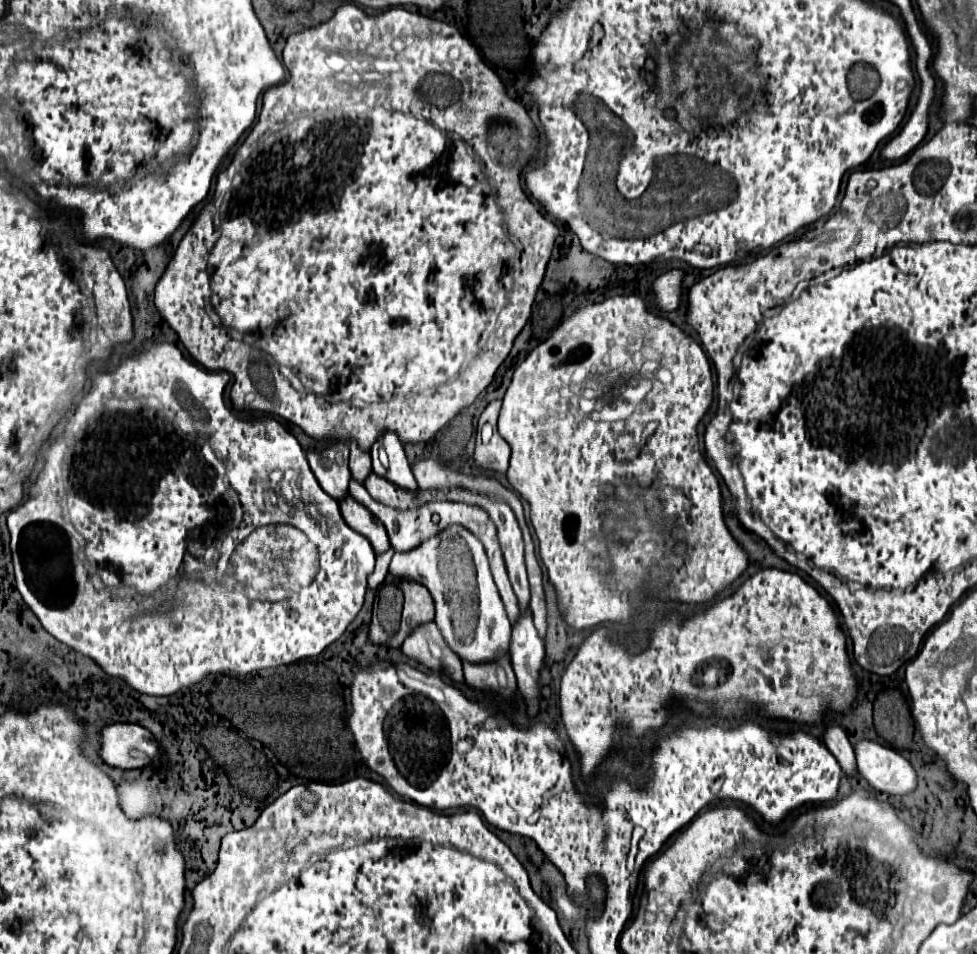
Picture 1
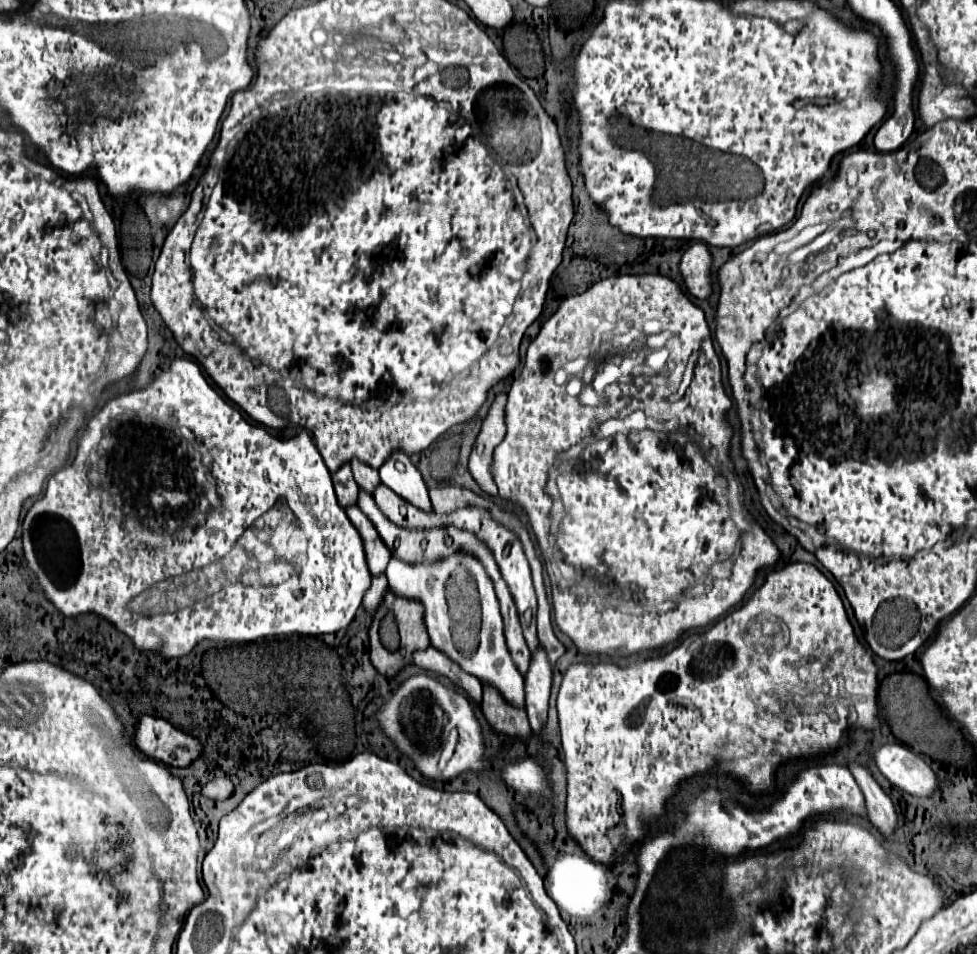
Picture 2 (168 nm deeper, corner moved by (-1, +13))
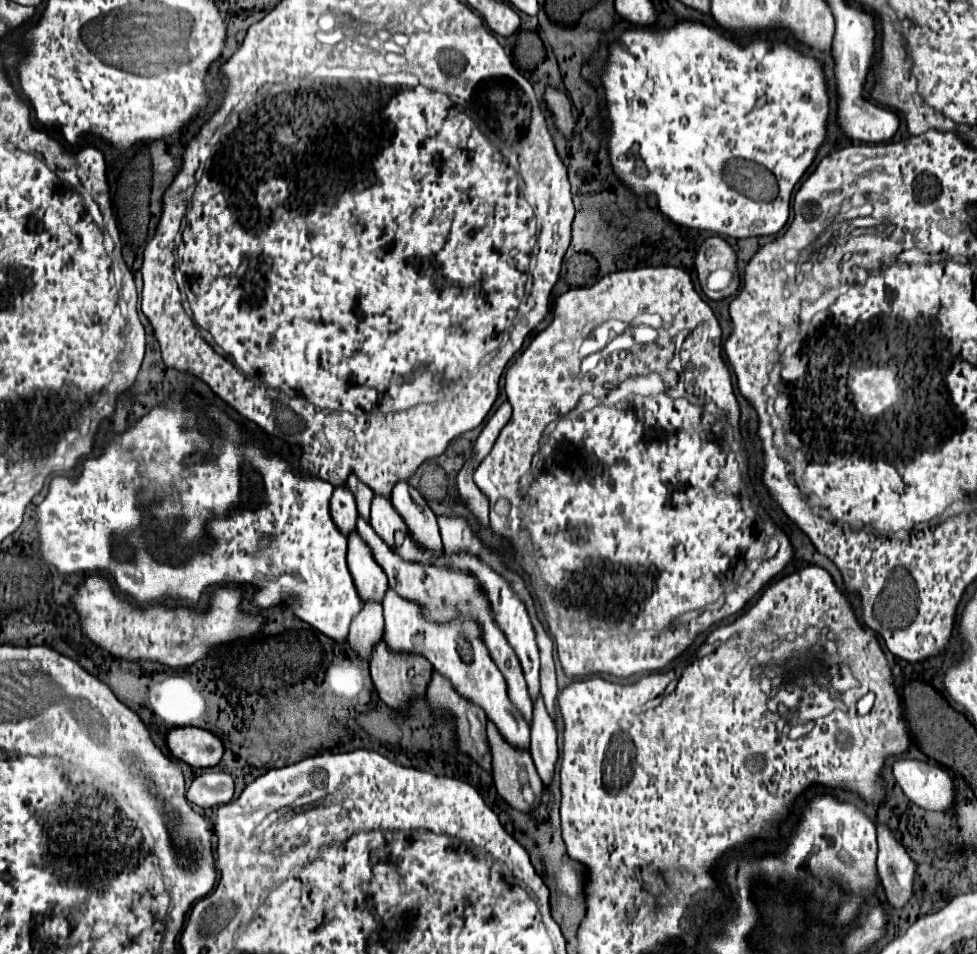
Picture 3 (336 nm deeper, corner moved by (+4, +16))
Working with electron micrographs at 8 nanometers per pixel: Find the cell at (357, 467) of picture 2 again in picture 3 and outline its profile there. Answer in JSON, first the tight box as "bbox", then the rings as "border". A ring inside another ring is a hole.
{"bbox":[348,474,374,520],"border":[[[354,474],[348,476],[348,486],[350,486],[350,490],[352,490],[354,496],[356,496],[358,514],[368,520],[368,516],[370,516],[370,502],[372,502],[374,492],[370,492],[370,488],[366,488],[366,484],[362,484]]]}

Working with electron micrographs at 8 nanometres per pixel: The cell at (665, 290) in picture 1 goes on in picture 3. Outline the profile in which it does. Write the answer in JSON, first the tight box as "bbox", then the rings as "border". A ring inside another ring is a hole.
{"bbox":[694,236,736,300],"border":[[[710,236],[706,238],[698,250],[696,250],[696,256],[694,256],[694,268],[698,272],[698,282],[704,290],[704,294],[712,300],[720,300],[724,296],[730,296],[732,292],[736,292],[736,282],[734,282],[734,288],[732,290],[722,290],[722,292],[710,292],[706,288],[706,278],[710,272],[718,270],[718,268],[726,268],[730,272],[736,274],[736,254],[734,250],[726,244],[726,240],[722,240],[720,236]]]}

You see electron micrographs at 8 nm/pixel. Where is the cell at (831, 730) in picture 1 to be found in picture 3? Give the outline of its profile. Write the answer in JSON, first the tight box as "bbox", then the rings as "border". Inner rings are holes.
{"bbox":[876,824,914,908],"border":[[[876,824],[878,830],[878,876],[886,890],[888,902],[894,908],[902,908],[912,896],[914,862],[904,846],[894,838],[892,830],[884,824]]]}

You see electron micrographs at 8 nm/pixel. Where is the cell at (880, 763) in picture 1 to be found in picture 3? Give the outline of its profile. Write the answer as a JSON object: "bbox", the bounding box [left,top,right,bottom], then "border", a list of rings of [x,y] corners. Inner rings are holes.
{"bbox":[892,758,954,810],"border":[[[898,758],[892,764],[892,774],[902,792],[920,808],[948,810],[954,802],[952,780],[940,766],[912,758]]]}

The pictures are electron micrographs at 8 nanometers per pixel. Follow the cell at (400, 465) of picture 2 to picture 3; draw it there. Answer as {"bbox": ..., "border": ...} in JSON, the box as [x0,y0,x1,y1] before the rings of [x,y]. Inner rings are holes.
{"bbox":[392,482,442,554],"border":[[[398,482],[394,484],[392,504],[398,510],[398,514],[404,518],[404,522],[408,524],[408,532],[414,536],[414,540],[422,544],[426,550],[440,554],[442,540],[438,532],[436,514],[430,510],[424,496],[408,482]]]}

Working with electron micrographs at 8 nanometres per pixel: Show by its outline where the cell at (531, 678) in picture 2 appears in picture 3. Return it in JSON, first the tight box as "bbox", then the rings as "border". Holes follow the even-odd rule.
{"bbox":[530,694,558,784],"border":[[[542,694],[534,702],[534,716],[530,724],[530,752],[536,764],[536,770],[544,784],[550,784],[554,774],[554,764],[558,760],[558,746],[556,746],[556,728],[546,712]]]}

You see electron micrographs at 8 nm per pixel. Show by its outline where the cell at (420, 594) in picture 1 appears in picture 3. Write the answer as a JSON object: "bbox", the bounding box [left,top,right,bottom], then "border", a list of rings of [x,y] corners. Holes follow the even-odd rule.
{"bbox":[370,638,432,708],"border":[[[384,638],[374,646],[372,656],[370,656],[370,674],[374,680],[374,686],[378,690],[378,696],[390,706],[390,708],[402,708],[404,702],[408,702],[412,696],[424,694],[430,674],[432,674],[432,664],[424,656],[416,654],[406,654],[400,656],[400,652],[394,652],[388,648]]]}

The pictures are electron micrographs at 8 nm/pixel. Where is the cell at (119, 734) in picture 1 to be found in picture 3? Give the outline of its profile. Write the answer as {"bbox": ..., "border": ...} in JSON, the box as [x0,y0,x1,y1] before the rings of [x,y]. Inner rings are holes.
{"bbox":[166,726,224,768],"border":[[[194,726],[168,730],[166,746],[176,760],[182,760],[194,768],[216,766],[224,752],[218,736]]]}

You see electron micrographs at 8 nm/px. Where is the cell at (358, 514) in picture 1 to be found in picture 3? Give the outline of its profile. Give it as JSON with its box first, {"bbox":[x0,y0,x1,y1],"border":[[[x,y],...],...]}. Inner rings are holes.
{"bbox":[348,532,388,602],"border":[[[350,532],[348,536],[348,568],[354,576],[356,590],[360,598],[382,602],[382,596],[388,588],[386,574],[374,560],[374,554],[370,552],[368,544],[358,536],[358,532]]]}

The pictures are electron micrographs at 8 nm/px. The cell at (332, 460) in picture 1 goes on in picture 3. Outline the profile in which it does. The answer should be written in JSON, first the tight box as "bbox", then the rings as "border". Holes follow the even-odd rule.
{"bbox":[330,484,358,534],"border":[[[342,484],[342,488],[336,488],[330,500],[330,514],[334,524],[338,524],[338,528],[348,534],[356,528],[356,518],[358,518],[358,510],[354,504],[354,494],[350,492],[350,488],[346,488],[346,484]]]}

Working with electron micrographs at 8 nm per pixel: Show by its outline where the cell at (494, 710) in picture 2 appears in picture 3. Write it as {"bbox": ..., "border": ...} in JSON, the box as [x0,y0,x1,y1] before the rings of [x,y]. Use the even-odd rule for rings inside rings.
{"bbox":[486,720,542,812],"border":[[[490,720],[486,726],[486,734],[492,752],[492,776],[498,794],[512,808],[528,812],[532,806],[522,796],[520,772],[526,772],[526,780],[536,794],[536,804],[540,802],[540,794],[542,794],[542,780],[534,768],[530,748],[514,748],[512,744],[508,744],[502,738],[502,734],[494,728],[494,724],[490,724]]]}

